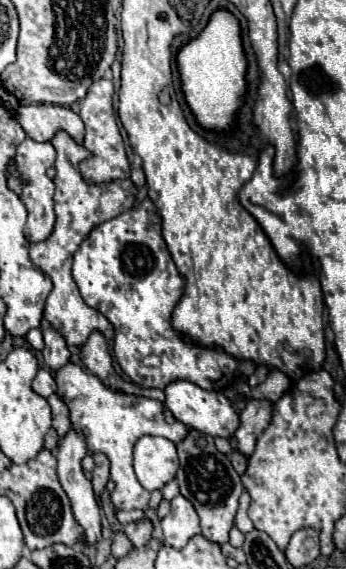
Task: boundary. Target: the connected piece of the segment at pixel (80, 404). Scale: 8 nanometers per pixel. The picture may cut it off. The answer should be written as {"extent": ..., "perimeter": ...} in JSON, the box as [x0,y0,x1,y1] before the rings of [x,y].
{"extent":[55,364,189,510],"perimeter":[[[65,364],[55,374],[57,382],[57,396],[67,404],[69,408],[69,420],[71,428],[77,428],[77,432],[85,432],[85,444],[89,444],[89,452],[101,452],[111,462],[111,480],[115,482],[115,492],[111,494],[111,502],[115,508],[121,510],[133,510],[133,508],[147,508],[149,492],[139,484],[135,472],[133,472],[133,446],[135,442],[145,436],[163,436],[171,442],[179,442],[187,436],[189,428],[181,422],[169,424],[163,416],[163,406],[157,400],[141,398],[141,396],[129,396],[121,392],[113,392],[107,388],[97,376],[89,374],[87,370]]]}

